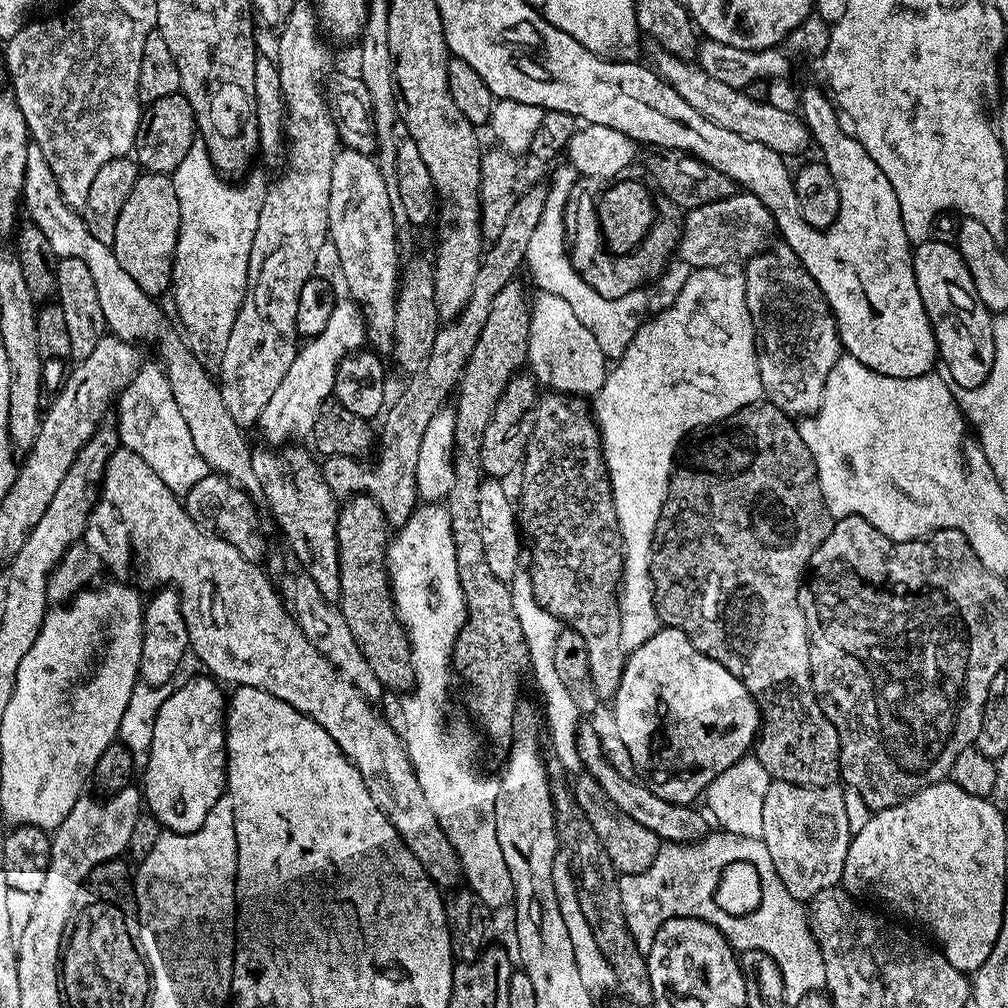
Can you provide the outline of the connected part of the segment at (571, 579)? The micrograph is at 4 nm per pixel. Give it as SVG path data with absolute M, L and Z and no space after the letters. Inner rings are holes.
M544 394L539 397L536 406L536 421L528 449L524 455L524 463L520 476L520 500L518 498L518 521L523 535L532 539L532 589L536 601L541 608L545 608L551 616L572 628L586 641L586 650L590 650L590 678L594 682L594 690L600 695L601 701L611 701L618 690L618 682L622 682L622 670L626 653L620 645L620 609L618 607L618 589L620 576L624 573L624 545L620 538L620 527L616 521L616 511L612 501L612 486L608 482L608 469L604 467L604 454L600 442L600 429L596 427L595 419L589 415L588 408L583 399L565 396L563 394Z

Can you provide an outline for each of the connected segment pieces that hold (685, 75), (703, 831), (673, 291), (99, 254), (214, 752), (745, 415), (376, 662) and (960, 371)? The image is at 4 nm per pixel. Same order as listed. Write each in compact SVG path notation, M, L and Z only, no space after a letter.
M663 50L657 51L655 71L671 88L678 90L698 114L710 118L718 126L726 126L726 130L734 130L734 134L742 134L742 138L750 138L762 142L762 146L770 146L770 150L780 153L785 158L793 158L799 152L810 148L810 129L804 123L803 115L795 112L786 113L777 107L750 98L747 91L726 86L726 82L718 82L718 78L710 78L700 69L699 63L681 60Z
M586 722L581 723L578 730L578 754L582 754L584 772L594 777L598 786L602 786L602 790L606 790L610 802L614 802L614 806L618 806L618 810L622 810L622 814L634 818L634 822L638 822L638 826L644 826L664 842L697 843L707 836L710 830L709 817L703 811L700 813L696 806L666 802L662 798L658 798L658 794L650 791L648 785L639 779L620 776L618 770L611 765L603 752L600 735L599 731L592 729Z
M563 166L552 176L552 184L547 185L545 194L545 210L542 211L541 221L534 226L530 237L526 268L532 271L536 279L536 288L542 292L558 294L558 298L566 298L566 302L578 314L578 322L594 334L602 354L612 362L620 359L620 355L630 346L634 334L638 334L640 325L653 315L654 310L670 306L678 298L678 294L689 287L694 270L688 264L681 263L680 268L669 266L665 268L663 276L651 281L647 286L638 290L630 290L630 294L622 294L622 298L602 298L598 290L594 290L583 280L576 267L572 265L567 255L560 256L560 207L571 201L574 189L577 187L578 173L571 166Z
M29 143L26 154L26 182L24 183L23 211L28 211L27 219L46 234L52 251L57 257L82 258L86 262L90 275L94 278L94 286L98 286L98 302L102 305L102 318L107 331L119 340L156 340L156 348L160 351L160 360L164 363L163 375L167 387L172 389L174 402L178 402L178 410L182 410L182 419L190 430L190 438L194 438L194 446L198 454L207 462L213 473L224 476L249 494L260 492L258 474L254 474L252 465L253 445L248 444L245 429L230 418L230 410L226 410L226 402L222 402L220 385L213 373L198 362L198 358L188 347L187 339L175 327L164 325L164 316L153 297L147 296L118 266L118 258L109 245L98 242L94 234L90 234L87 219L77 209L68 205L58 190L58 182L54 178L54 170L50 170L50 162L46 162L46 154L38 150L38 146Z
M203 675L181 683L162 703L144 764L148 765L142 783L143 803L161 827L172 834L201 828L214 802L225 795L228 783L228 752L224 748L226 692L211 675Z
M751 404L730 414L720 423L689 435L678 449L678 468L684 471L684 476L680 475L680 480L676 480L676 484L668 481L668 496L664 500L662 514L656 523L658 539L652 549L650 562L652 603L656 606L661 625L682 630L682 634L690 638L690 642L699 652L726 666L726 670L730 670L730 674L734 674L734 678L738 678L738 682L746 686L752 701L760 710L760 727L754 741L754 757L766 768L772 780L785 780L805 789L825 788L827 784L837 783L840 776L838 730L834 730L826 714L822 714L822 706L818 706L818 698L812 685L810 638L802 603L802 581L805 579L806 569L811 565L814 550L819 544L826 542L826 538L832 533L834 518L824 501L820 479L816 473L816 463L806 442L802 442L797 421L773 404Z
M352 494L339 505L340 513L336 523L338 534L338 570L340 571L340 599L338 607L342 618L346 618L346 626L350 626L350 634L354 634L354 642L358 642L358 650L362 650L362 658L370 662L370 670L382 682L385 689L392 688L404 694L416 683L416 671L412 665L412 647L408 641L408 631L398 618L396 607L392 601L392 585L388 583L388 545L390 543L390 525L380 509L378 500L371 494Z
M929 238L923 244L915 245L912 269L918 282L918 294L922 294L922 306L926 306L926 314L934 330L936 351L942 368L944 364L947 379L957 389L982 386L994 366L994 316L975 293L974 279L962 254L955 244Z

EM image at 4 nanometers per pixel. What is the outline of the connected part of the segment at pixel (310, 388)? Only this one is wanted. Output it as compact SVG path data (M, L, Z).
M341 303L338 314L334 314L330 322L326 322L326 330L311 337L305 343L308 345L305 348L303 345L297 351L294 362L290 362L290 370L286 370L286 378L282 378L278 390L274 390L270 402L266 402L266 410L262 410L258 429L260 428L261 434L269 440L269 445L283 446L289 442L299 441L299 436L311 437L318 410L322 410L324 403L333 395L332 387L336 381L340 361L353 350L359 349L360 339L363 341L366 336L361 325L359 328L358 325L352 324L352 320L361 319L361 309L348 304Z

